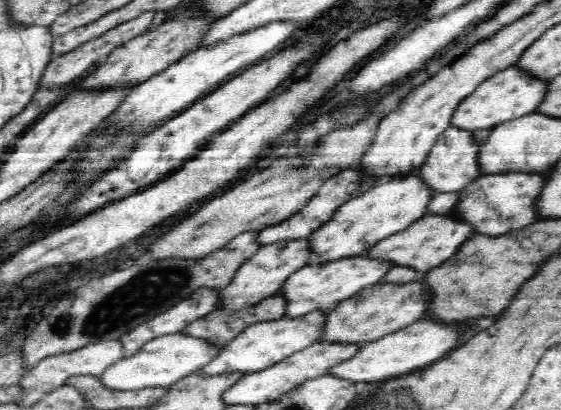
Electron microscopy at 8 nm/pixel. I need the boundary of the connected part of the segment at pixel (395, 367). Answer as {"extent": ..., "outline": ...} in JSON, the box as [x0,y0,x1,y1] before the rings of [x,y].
{"extent":[326,318,460,383],"outline":[[[423,318],[399,331],[384,335],[381,339],[365,342],[357,354],[339,365],[333,365],[326,373],[355,383],[395,377],[399,373],[409,373],[412,369],[426,367],[441,359],[449,354],[450,350],[457,349],[460,337],[459,332],[449,325],[441,325],[431,319]]]}

